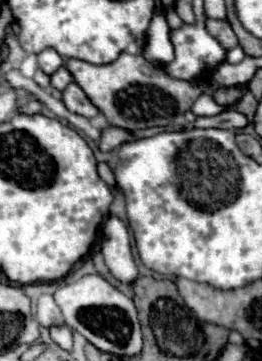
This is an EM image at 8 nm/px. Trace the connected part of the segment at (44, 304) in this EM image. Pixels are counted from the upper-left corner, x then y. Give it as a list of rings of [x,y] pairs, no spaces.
[[[41,295],[37,305],[37,321],[41,327],[63,327],[65,319],[61,317],[61,309],[57,309],[57,303],[53,303],[53,297]]]

